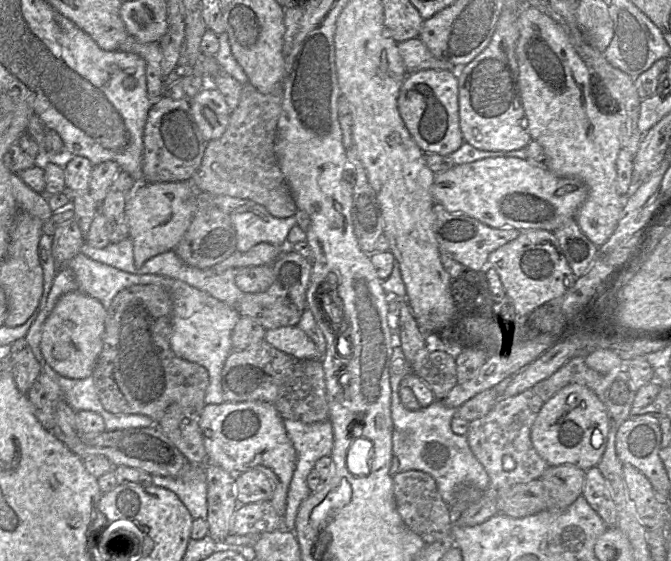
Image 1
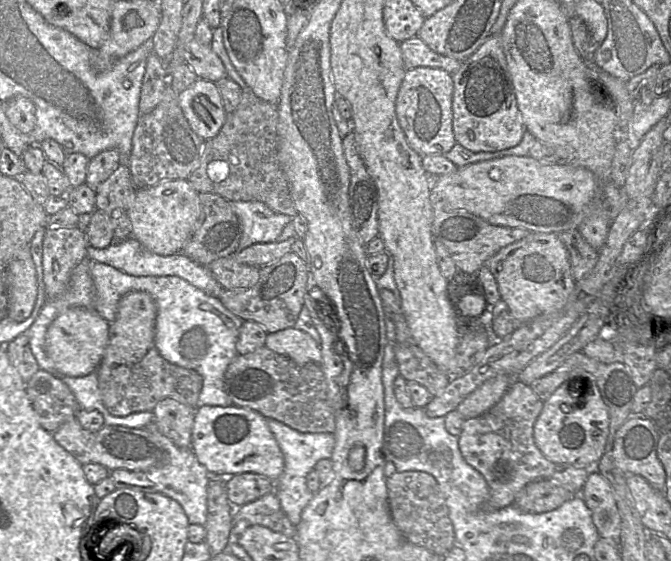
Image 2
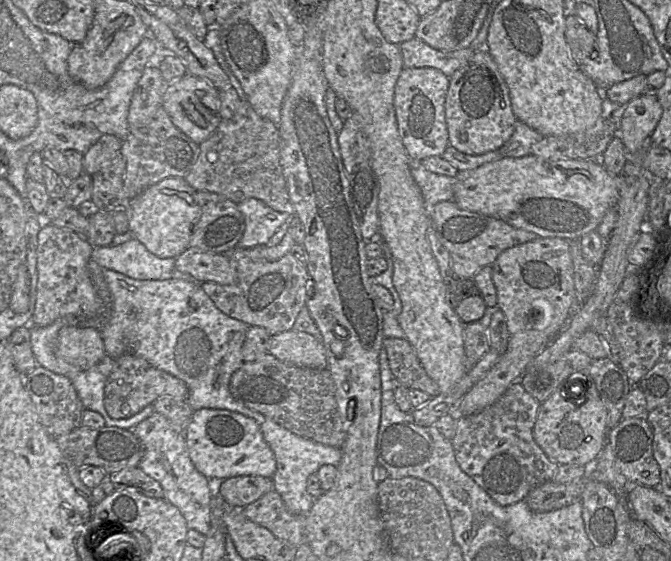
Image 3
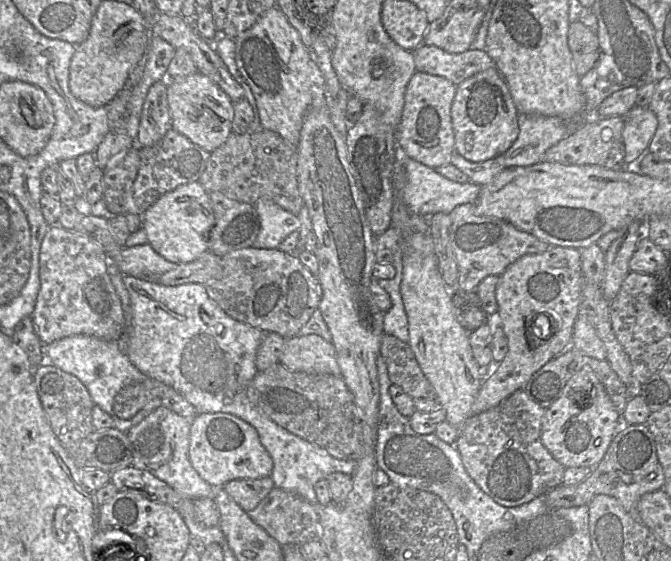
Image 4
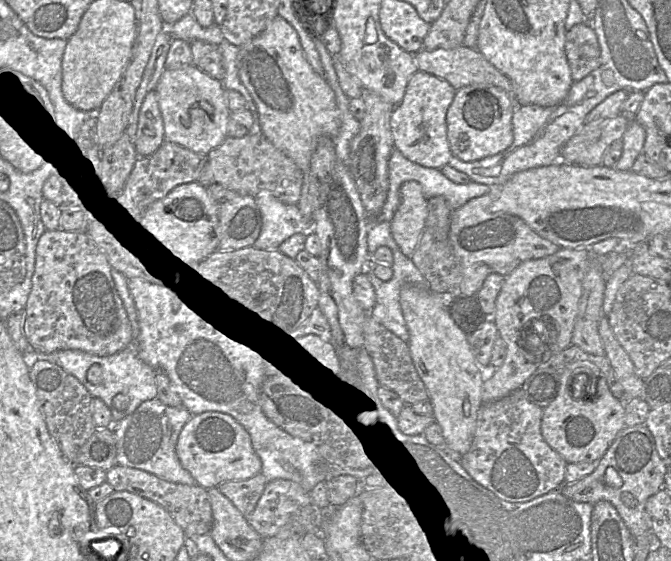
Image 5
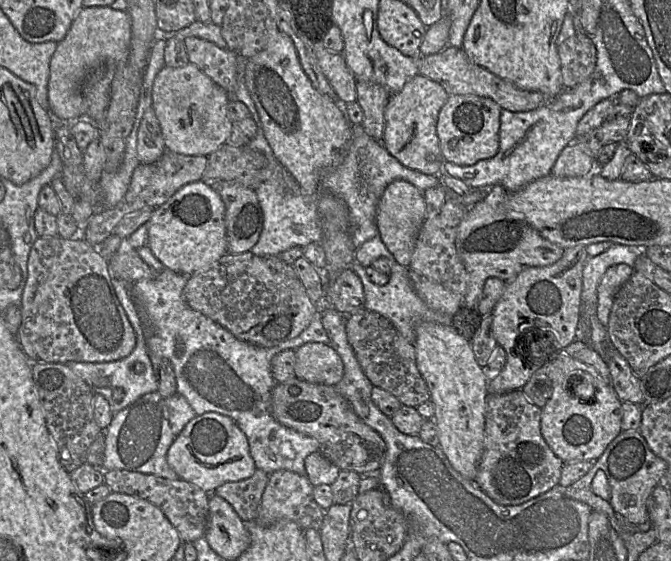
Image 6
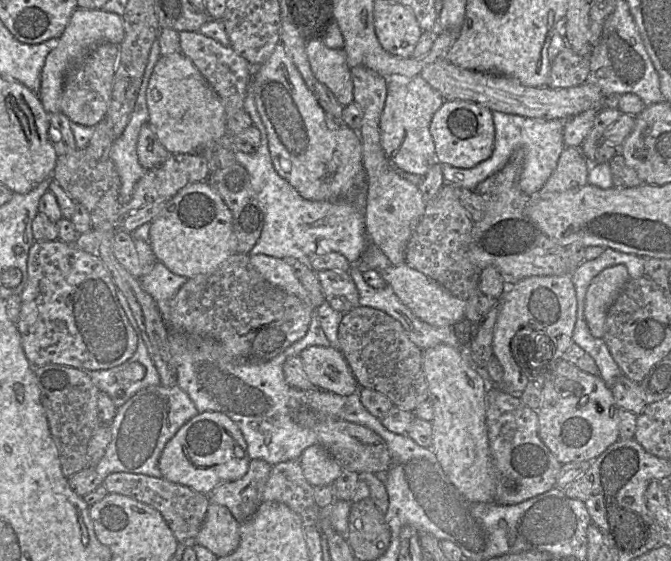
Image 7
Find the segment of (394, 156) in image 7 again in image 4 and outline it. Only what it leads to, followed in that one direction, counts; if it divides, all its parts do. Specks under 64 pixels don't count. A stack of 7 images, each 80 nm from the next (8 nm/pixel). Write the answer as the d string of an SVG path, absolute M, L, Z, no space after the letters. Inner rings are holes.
M415 71L405 91L404 107L396 131L396 142L405 156L430 168L447 165L455 152L451 105L457 86L448 79Z

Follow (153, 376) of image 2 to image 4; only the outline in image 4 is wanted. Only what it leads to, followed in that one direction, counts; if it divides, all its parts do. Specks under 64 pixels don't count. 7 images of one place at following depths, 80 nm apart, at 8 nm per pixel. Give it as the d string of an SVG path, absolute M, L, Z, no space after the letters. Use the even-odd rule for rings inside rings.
M150 377L143 382L124 386L114 398L114 417L131 419L151 400L161 399L168 387Z

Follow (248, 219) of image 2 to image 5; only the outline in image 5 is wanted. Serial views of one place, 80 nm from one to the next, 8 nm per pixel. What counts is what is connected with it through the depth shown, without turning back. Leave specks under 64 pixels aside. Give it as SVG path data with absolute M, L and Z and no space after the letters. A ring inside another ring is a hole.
M267 190L259 192L255 199L262 217L260 234L253 244L255 249L277 250L294 234L313 233L312 221L302 216L298 206L282 203Z

